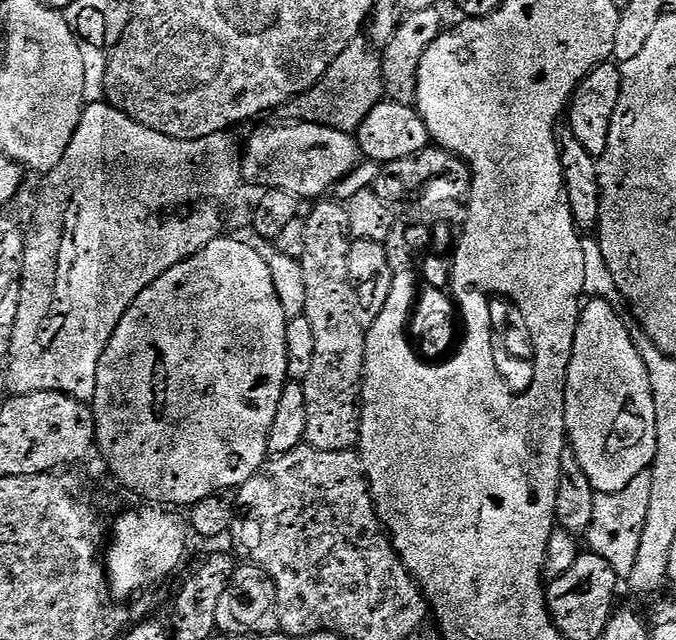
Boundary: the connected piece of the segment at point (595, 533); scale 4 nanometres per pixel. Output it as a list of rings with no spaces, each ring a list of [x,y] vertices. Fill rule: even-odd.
[[[649,471],[638,474],[629,486],[618,492],[605,495],[602,501],[599,500],[593,505],[591,522],[586,530],[588,536],[587,549],[600,558],[606,560],[609,568],[620,579],[629,579],[635,568],[637,555],[642,546],[642,530],[648,505],[650,503],[650,482]]]

